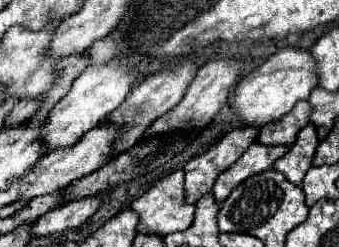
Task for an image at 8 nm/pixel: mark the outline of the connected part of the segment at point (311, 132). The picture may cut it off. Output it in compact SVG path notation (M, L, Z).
M309 123L299 131L295 143L289 147L289 151L283 155L283 159L275 161L273 169L283 173L293 185L301 185L305 173L311 167L317 145L319 145L319 139L317 139L315 127Z

